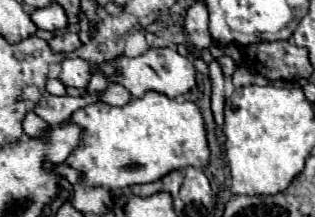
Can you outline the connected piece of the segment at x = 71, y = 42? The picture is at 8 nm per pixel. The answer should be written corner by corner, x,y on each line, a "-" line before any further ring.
68,31
68,33
64,33
64,35
54,35
54,37
48,41
48,45
50,45
50,49
52,49
54,53
70,53
70,51
76,51
82,43
80,43
80,39
78,39
76,33

